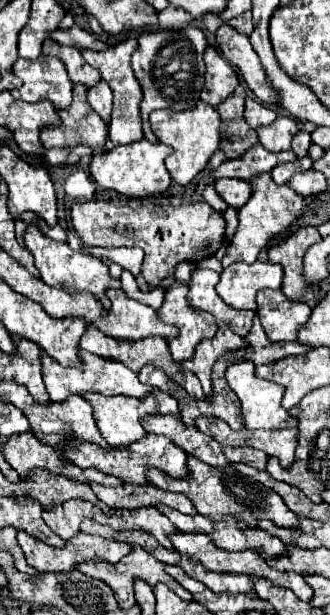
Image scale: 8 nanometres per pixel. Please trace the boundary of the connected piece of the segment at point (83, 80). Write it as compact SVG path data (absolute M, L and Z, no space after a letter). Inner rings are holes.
M46 38L44 46L42 46L42 54L48 56L56 56L66 64L68 76L74 84L84 84L84 86L94 86L96 82L100 82L100 72L96 68L92 68L80 54L80 50L70 48L70 46L60 46L54 40Z

